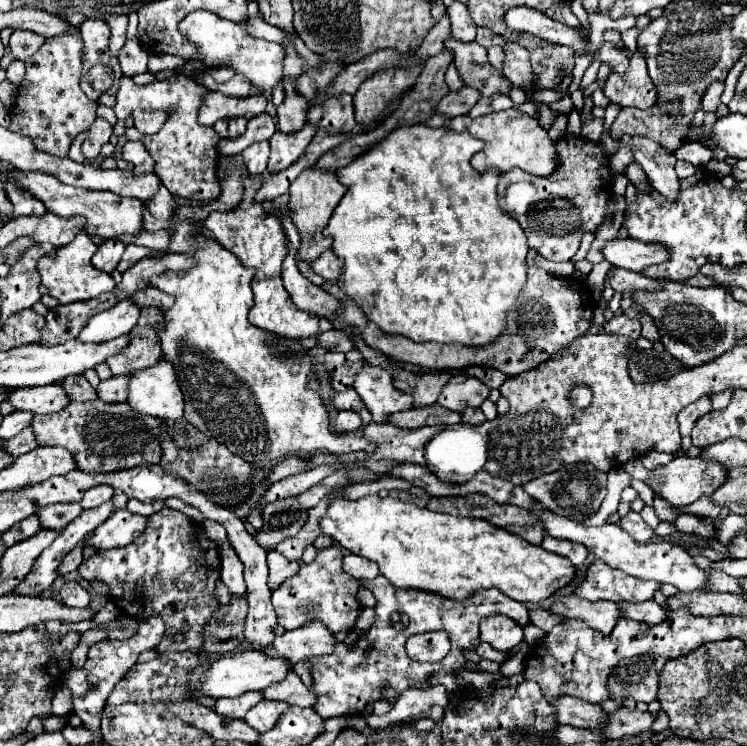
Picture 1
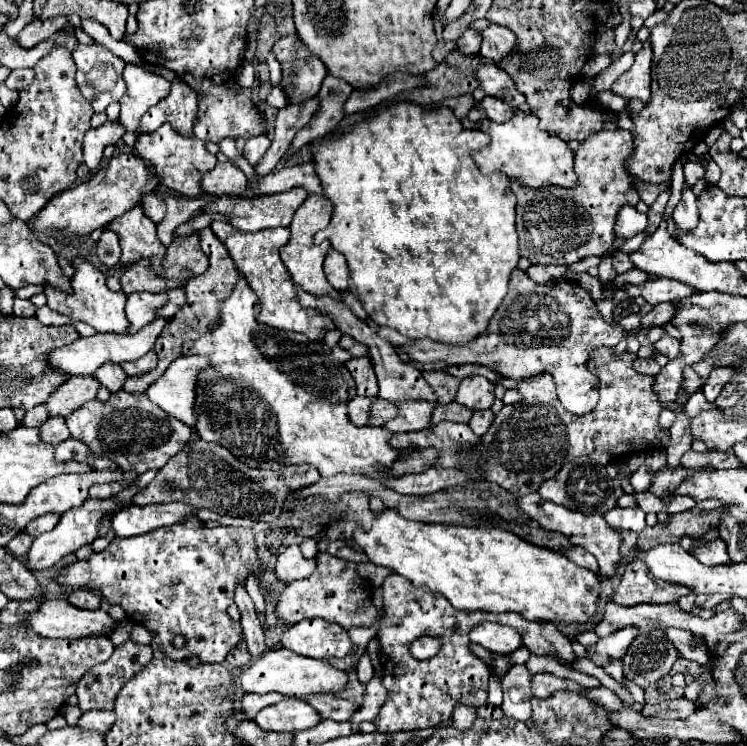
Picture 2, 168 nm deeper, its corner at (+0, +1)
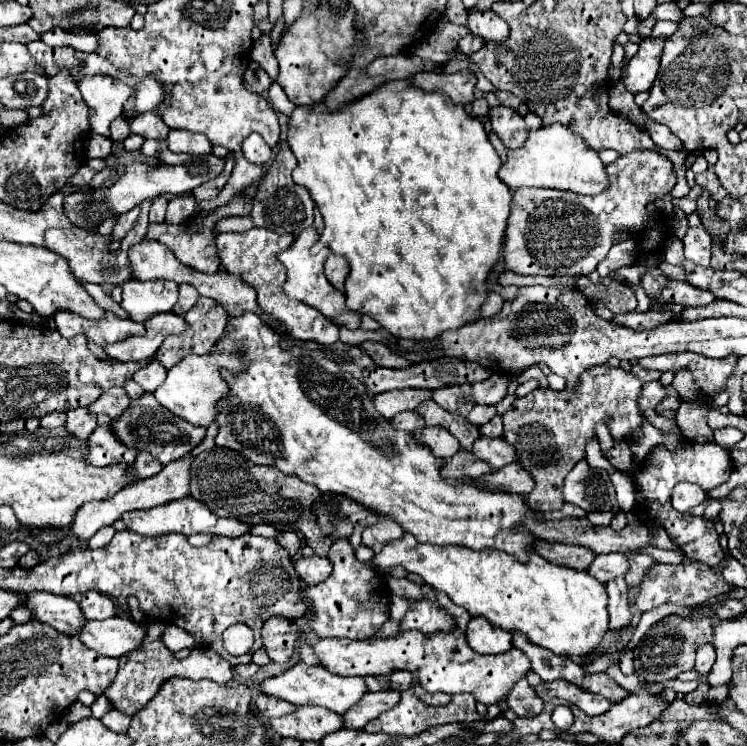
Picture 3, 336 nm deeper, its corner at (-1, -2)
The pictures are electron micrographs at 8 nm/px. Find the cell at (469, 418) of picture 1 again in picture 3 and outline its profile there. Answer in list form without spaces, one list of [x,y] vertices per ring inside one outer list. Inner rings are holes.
[[[495,415],[495,417],[493,417],[493,421],[489,421],[489,423],[481,425],[481,427],[479,427],[479,433],[481,433],[481,435],[487,435],[487,437],[501,437],[501,433],[503,433],[501,417],[499,417],[499,415]]]

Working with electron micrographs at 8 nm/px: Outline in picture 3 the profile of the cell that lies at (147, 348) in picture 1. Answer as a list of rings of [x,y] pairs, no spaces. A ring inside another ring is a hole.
[[[157,359],[149,361],[143,369],[133,373],[133,381],[137,381],[145,391],[155,391],[165,381],[165,377],[167,377],[167,371]]]

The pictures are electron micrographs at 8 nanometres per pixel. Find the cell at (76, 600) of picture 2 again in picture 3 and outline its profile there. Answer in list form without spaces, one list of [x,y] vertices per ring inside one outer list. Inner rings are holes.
[[[97,591],[83,593],[83,599],[79,605],[81,605],[81,611],[87,619],[107,619],[107,617],[117,615],[115,603]]]

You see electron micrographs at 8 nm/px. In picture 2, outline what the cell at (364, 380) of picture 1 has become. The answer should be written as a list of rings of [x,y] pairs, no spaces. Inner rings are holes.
[[[400,402],[400,414],[388,422],[388,428],[394,434],[400,432],[418,432],[432,428],[432,410],[434,406],[428,402]]]

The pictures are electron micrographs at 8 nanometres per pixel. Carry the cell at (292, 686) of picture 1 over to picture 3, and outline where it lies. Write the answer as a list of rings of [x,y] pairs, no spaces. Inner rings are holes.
[[[367,691],[361,701],[357,705],[353,705],[351,709],[347,709],[341,717],[345,717],[345,727],[347,729],[363,729],[371,719],[375,719],[377,715],[381,715],[383,711],[387,711],[389,707],[393,707],[399,699],[399,691]]]

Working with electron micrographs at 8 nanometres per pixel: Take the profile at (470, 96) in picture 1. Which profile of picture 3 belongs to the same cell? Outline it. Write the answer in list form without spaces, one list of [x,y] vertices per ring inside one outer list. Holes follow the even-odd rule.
[[[505,105],[493,107],[489,113],[489,119],[493,123],[493,131],[499,135],[499,139],[507,147],[517,149],[523,145],[527,137],[527,127],[525,127],[523,117],[515,109],[509,109]]]

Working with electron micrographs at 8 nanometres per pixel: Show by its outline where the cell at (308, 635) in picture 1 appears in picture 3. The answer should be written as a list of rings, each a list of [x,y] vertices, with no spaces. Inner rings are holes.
[[[453,629],[451,633],[435,633],[433,637],[425,637],[419,631],[405,631],[387,639],[369,637],[363,641],[321,637],[315,641],[313,651],[321,665],[337,675],[391,675],[397,669],[407,669],[417,673],[421,687],[429,693],[471,693],[485,705],[507,699],[515,681],[525,677],[531,669],[527,655],[515,647],[501,655],[475,653],[469,649],[465,635],[459,629]]]

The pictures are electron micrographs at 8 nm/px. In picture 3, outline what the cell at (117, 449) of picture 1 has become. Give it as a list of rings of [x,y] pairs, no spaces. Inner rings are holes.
[[[143,393],[141,397],[131,399],[131,405],[121,413],[121,417],[111,421],[111,429],[125,447],[139,451],[139,447],[147,443],[147,453],[151,453],[161,465],[167,465],[171,461],[185,457],[195,445],[201,443],[205,435],[203,427],[189,425],[187,421],[173,415],[169,409],[161,407],[153,397],[153,393]]]

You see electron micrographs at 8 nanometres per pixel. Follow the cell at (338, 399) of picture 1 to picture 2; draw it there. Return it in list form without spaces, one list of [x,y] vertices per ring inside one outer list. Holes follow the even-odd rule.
[[[376,398],[376,406],[372,406],[372,426],[384,426],[388,420],[392,420],[398,414],[398,406],[392,402],[384,402],[382,398]]]

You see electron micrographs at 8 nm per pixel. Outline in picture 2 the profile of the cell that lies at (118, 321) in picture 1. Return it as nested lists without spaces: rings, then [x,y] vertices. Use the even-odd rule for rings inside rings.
[[[134,292],[130,294],[130,330],[140,330],[148,322],[156,318],[156,310],[160,310],[168,302],[166,292],[152,294],[152,292]]]

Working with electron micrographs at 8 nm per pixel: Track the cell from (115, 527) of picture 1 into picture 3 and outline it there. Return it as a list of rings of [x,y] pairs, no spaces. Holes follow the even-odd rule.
[[[183,497],[177,501],[169,501],[165,505],[145,509],[145,511],[129,511],[121,517],[129,531],[139,535],[165,535],[165,533],[181,533],[185,537],[195,533],[209,533],[209,535],[227,535],[227,537],[239,537],[249,531],[249,525],[237,521],[237,519],[223,519],[213,515],[201,501],[193,497]]]

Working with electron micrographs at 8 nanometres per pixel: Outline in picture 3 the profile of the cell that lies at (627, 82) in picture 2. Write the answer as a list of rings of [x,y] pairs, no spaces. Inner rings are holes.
[[[647,37],[639,43],[637,55],[627,63],[625,73],[623,73],[623,85],[633,93],[649,91],[657,71],[659,71],[659,59],[663,53],[663,37]]]

